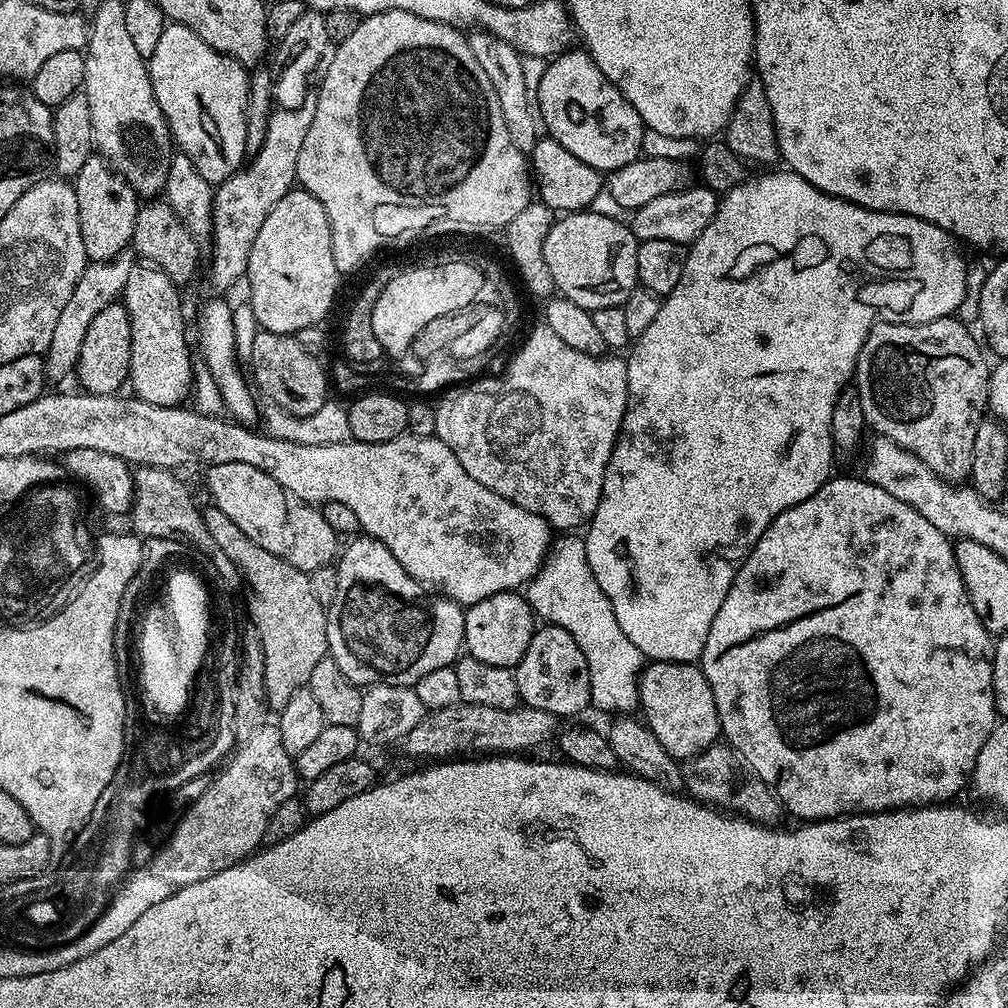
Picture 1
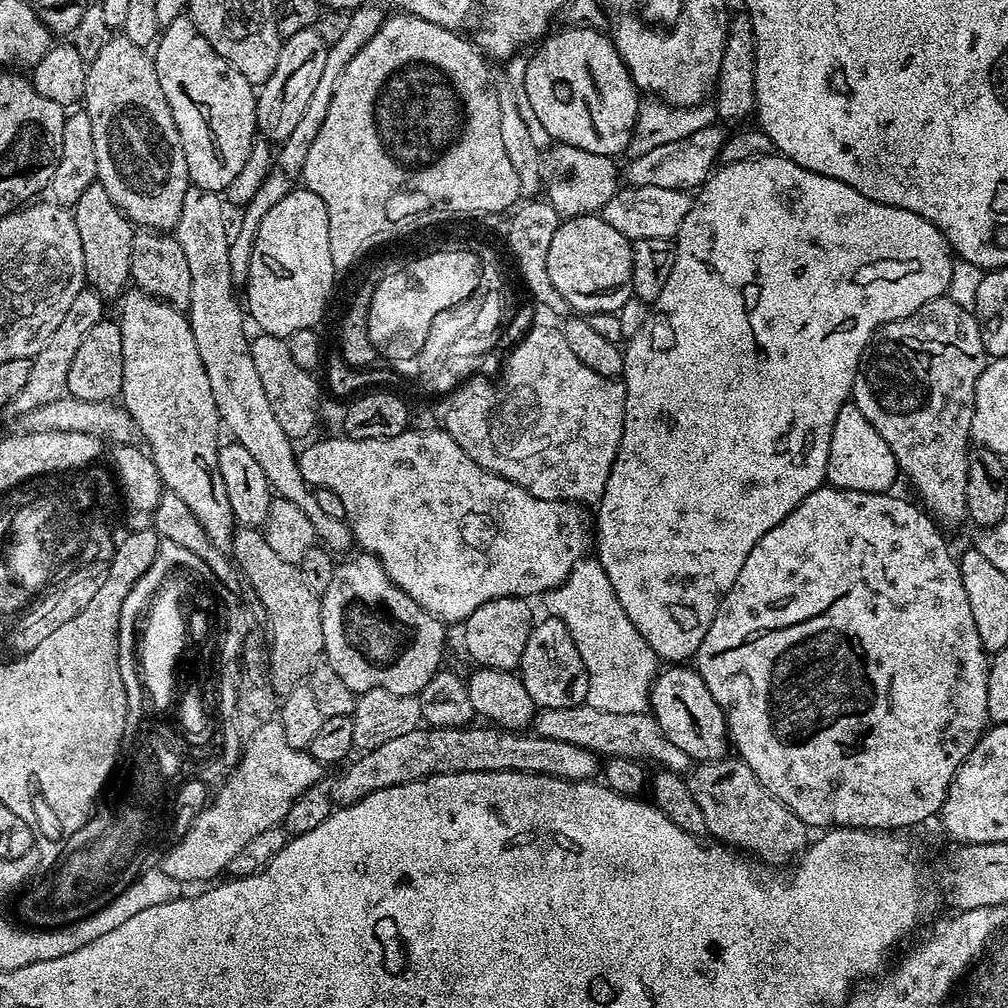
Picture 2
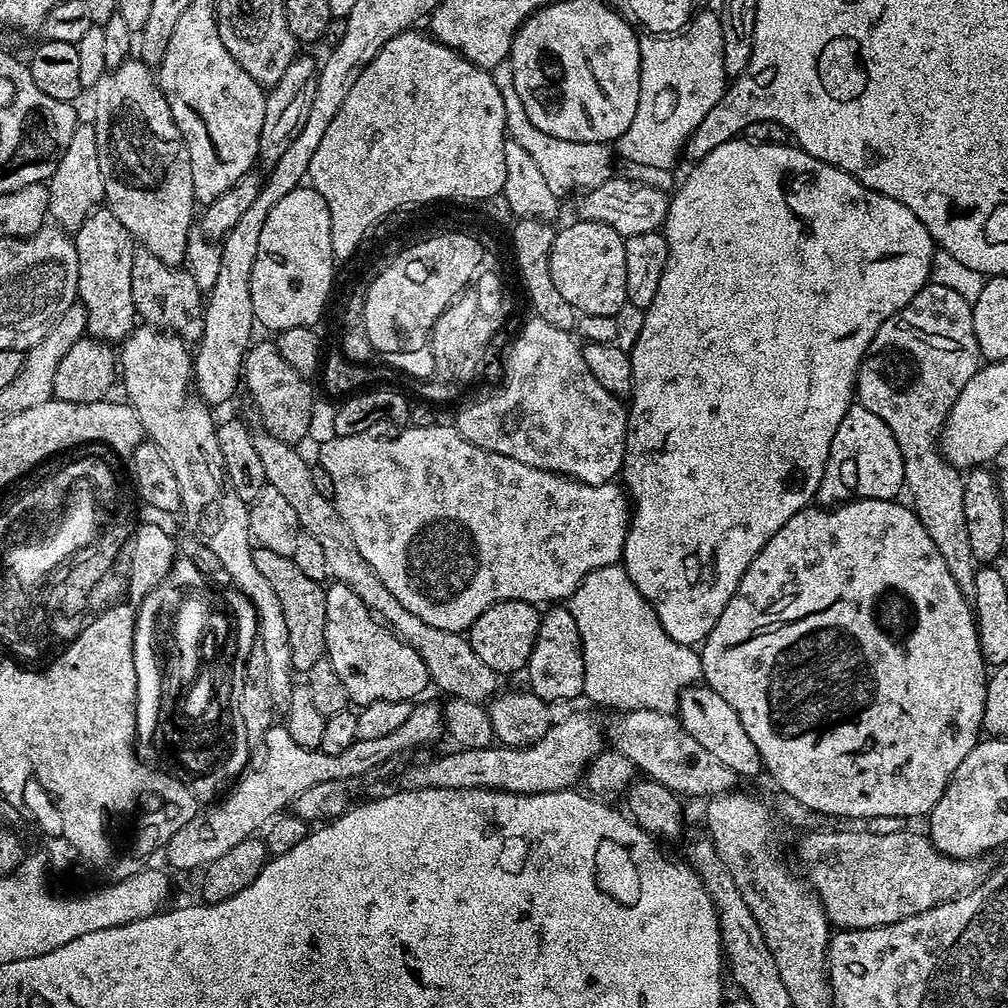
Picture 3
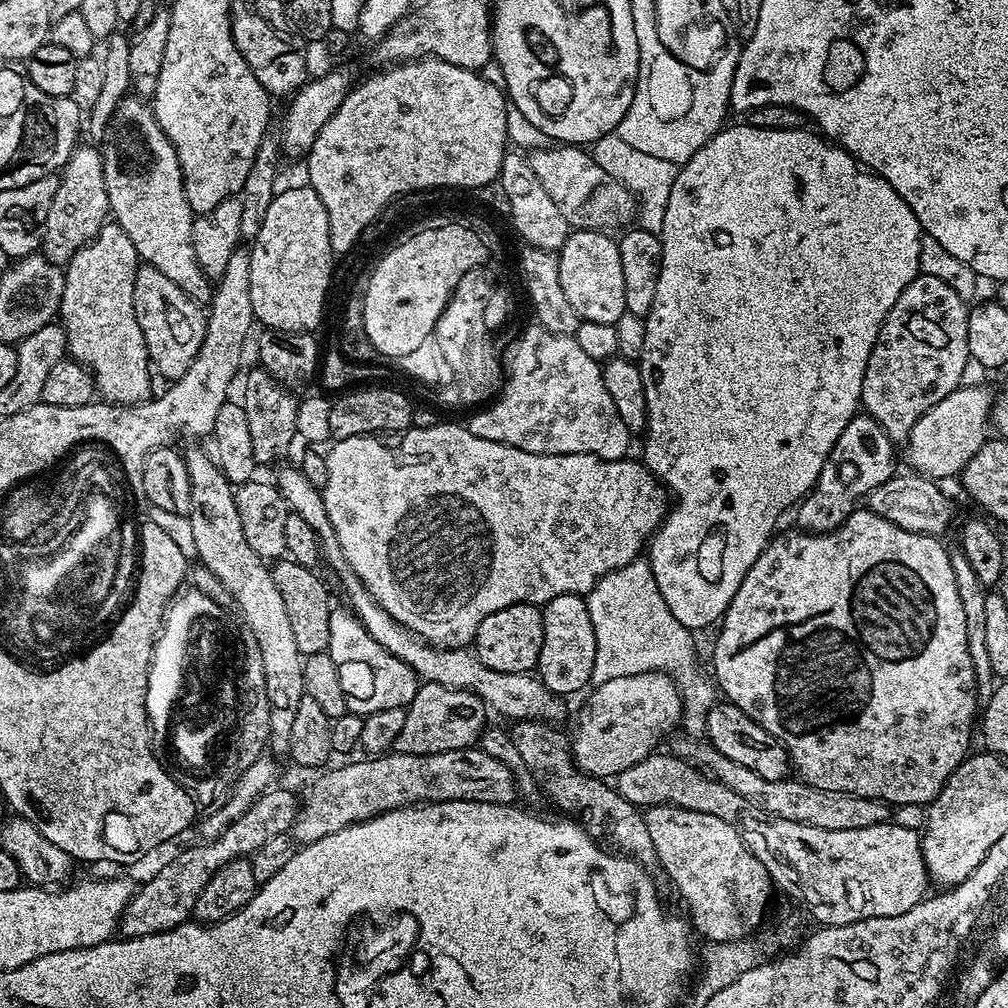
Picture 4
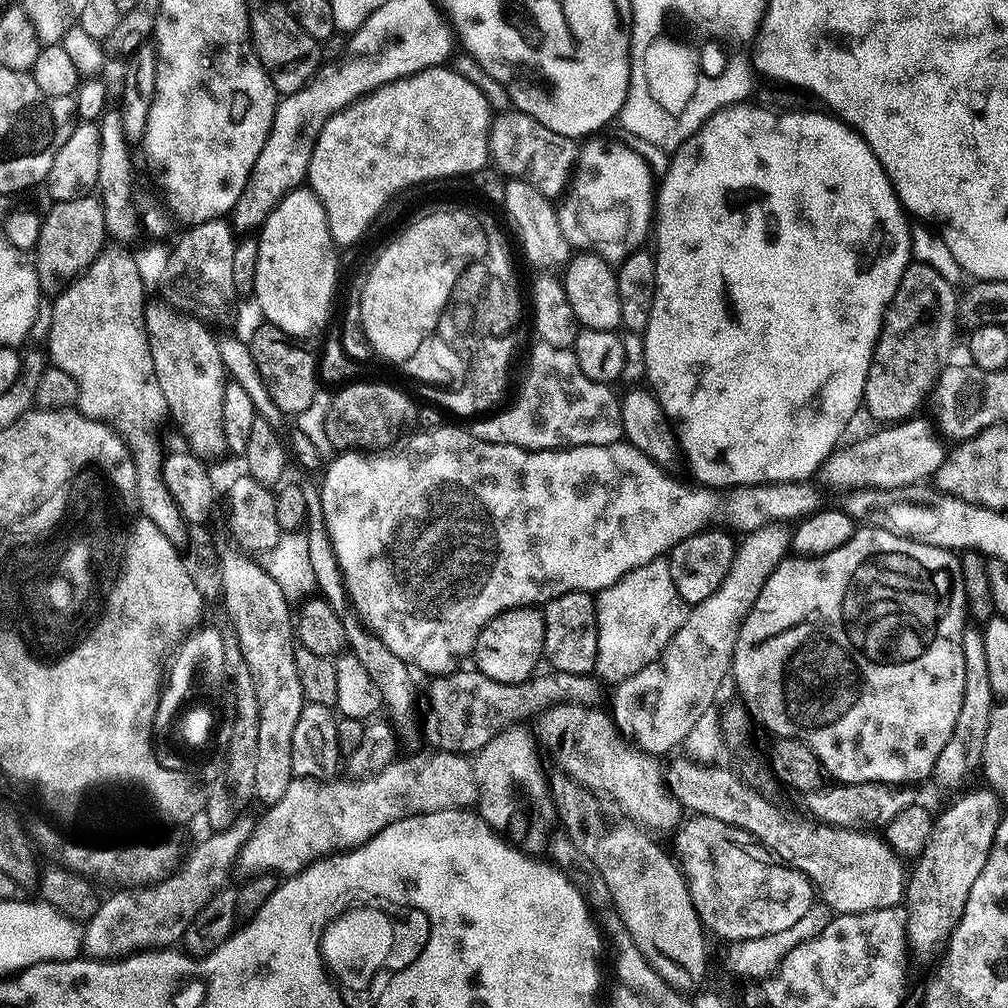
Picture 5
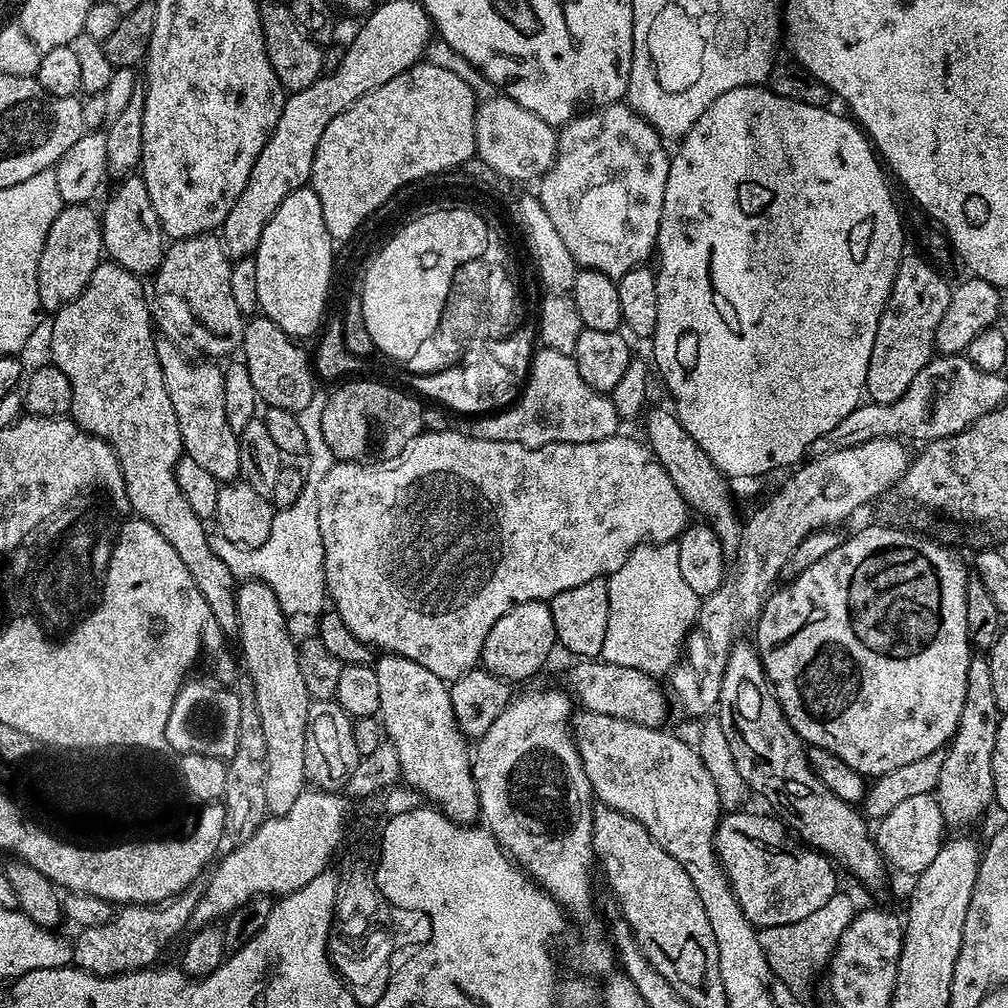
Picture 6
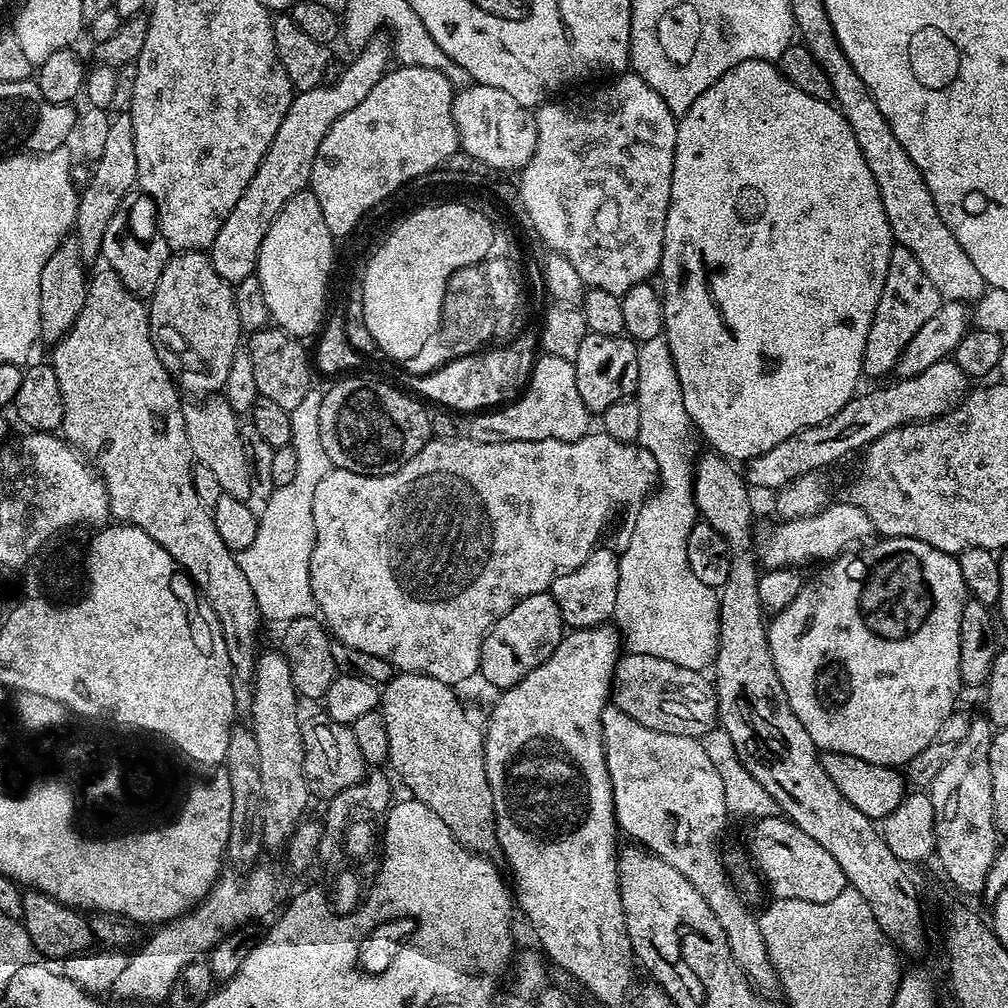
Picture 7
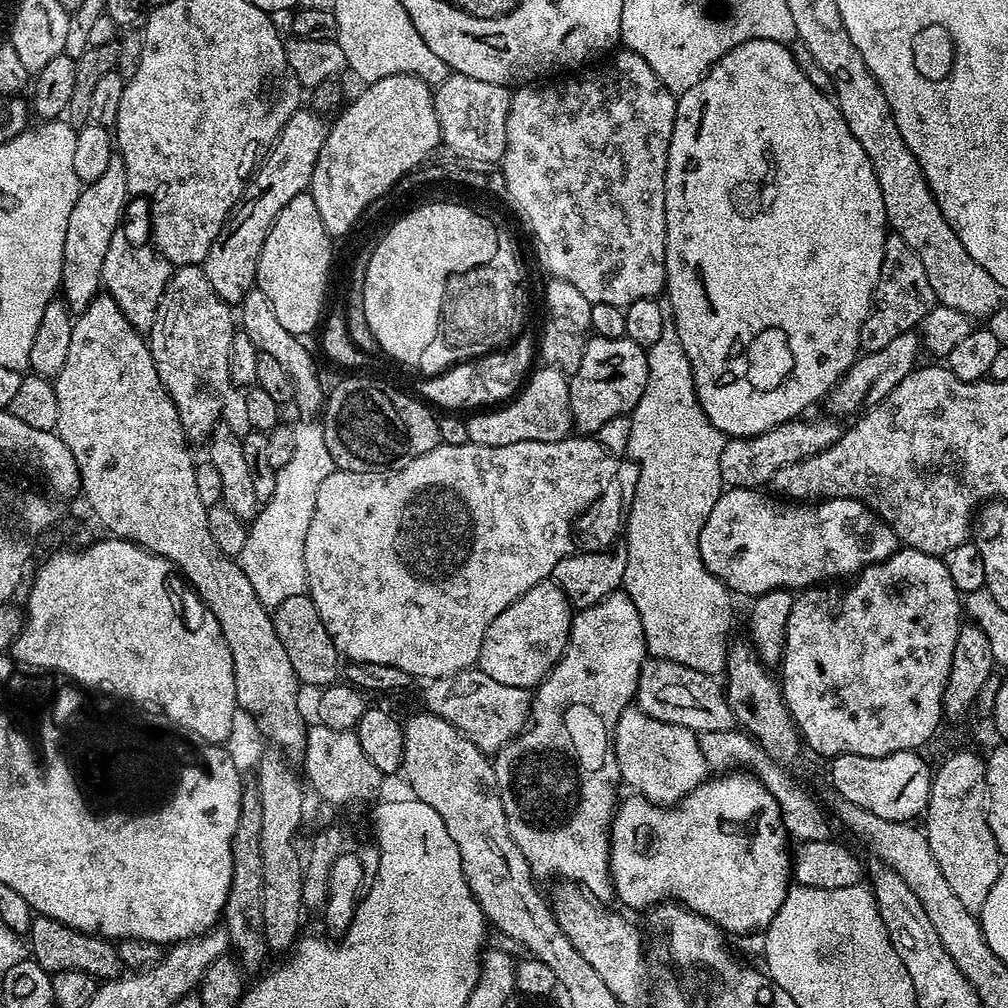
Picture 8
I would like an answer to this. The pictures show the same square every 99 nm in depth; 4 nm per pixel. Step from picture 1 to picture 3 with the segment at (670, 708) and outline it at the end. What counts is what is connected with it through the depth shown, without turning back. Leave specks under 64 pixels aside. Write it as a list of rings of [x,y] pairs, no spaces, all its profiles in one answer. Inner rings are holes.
[[[693,686],[684,689],[680,694],[680,706],[678,709],[680,724],[708,753],[714,754],[722,766],[730,766],[730,770],[736,772],[737,777],[761,775],[762,765],[758,746],[750,742],[750,734],[742,730],[742,722],[738,722],[738,714],[730,707],[726,698],[721,698],[714,689],[707,686]]]

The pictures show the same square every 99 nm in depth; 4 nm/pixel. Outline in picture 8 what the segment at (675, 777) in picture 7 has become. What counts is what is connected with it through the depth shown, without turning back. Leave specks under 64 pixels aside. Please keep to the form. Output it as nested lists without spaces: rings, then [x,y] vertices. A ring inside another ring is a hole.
[[[629,706],[622,710],[622,714],[616,723],[616,750],[615,767],[620,769],[620,779],[625,785],[628,784],[633,793],[644,796],[652,804],[671,806],[683,796],[688,795],[709,779],[710,769],[706,758],[699,749],[697,733],[680,725],[672,725],[670,722],[662,722],[652,718],[637,706]]]

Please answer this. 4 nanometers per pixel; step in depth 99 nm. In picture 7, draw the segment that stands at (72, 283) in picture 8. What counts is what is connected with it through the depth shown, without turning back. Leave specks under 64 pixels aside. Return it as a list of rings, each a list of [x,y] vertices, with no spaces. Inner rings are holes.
[[[127,114],[113,115],[110,119],[110,131],[102,154],[91,165],[90,175],[86,183],[79,189],[76,202],[76,223],[74,239],[80,256],[86,262],[101,259],[102,234],[106,234],[106,226],[116,212],[121,211],[120,199],[131,188],[137,187],[138,158],[134,158],[134,126]]]

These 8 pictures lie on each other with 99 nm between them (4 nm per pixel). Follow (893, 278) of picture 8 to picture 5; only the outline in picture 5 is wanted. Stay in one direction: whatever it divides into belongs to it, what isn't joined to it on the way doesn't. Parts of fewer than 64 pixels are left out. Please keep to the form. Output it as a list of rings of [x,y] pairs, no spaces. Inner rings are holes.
[[[913,262],[902,274],[902,282],[898,282],[898,290],[890,302],[884,315],[884,325],[872,355],[872,365],[864,387],[864,403],[873,421],[885,425],[897,423],[917,415],[920,407],[925,407],[930,393],[936,386],[940,371],[949,363],[952,343],[956,340],[956,324],[958,325],[958,292],[957,289],[933,267]]]

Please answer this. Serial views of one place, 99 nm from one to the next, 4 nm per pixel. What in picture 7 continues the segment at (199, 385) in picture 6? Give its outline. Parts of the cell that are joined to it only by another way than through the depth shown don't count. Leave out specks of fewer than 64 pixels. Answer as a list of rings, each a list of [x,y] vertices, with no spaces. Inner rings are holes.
[[[222,394],[206,396],[192,403],[196,404],[185,403],[183,410],[186,438],[190,442],[193,461],[214,470],[218,486],[222,486],[224,495],[251,501],[253,495],[250,490],[250,466],[246,466],[246,450],[242,450],[241,421],[237,412]]]

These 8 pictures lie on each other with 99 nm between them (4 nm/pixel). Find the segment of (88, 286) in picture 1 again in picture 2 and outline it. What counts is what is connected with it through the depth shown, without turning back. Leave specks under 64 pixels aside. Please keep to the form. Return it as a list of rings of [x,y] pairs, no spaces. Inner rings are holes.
[[[85,286],[74,297],[74,302],[70,302],[70,310],[66,310],[62,322],[58,322],[58,330],[54,330],[54,334],[50,334],[46,346],[42,346],[42,350],[38,350],[38,354],[32,357],[30,379],[26,382],[26,386],[22,386],[22,390],[18,390],[15,398],[3,408],[3,415],[23,418],[26,414],[38,410],[38,406],[46,406],[55,400],[65,399],[68,390],[68,375],[70,366],[74,362],[74,354],[78,351],[78,345],[82,343],[82,338],[86,338],[86,333],[99,320],[105,319],[104,307],[106,307],[104,297],[92,291],[91,287]]]

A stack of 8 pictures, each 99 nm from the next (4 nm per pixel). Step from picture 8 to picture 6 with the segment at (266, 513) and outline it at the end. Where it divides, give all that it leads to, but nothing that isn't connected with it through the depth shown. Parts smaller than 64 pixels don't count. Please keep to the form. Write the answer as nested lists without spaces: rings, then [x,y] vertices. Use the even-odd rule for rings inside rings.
[[[318,390],[306,410],[298,413],[302,422],[302,434],[306,437],[306,479],[302,494],[298,494],[291,506],[279,509],[274,522],[270,526],[270,538],[257,548],[243,548],[230,542],[225,536],[216,534],[210,539],[210,550],[241,581],[257,580],[274,592],[278,598],[278,606],[282,606],[284,615],[319,617],[326,608],[326,589],[324,586],[324,547],[322,546],[322,530],[318,526],[318,486],[326,474],[330,474],[336,456],[326,446],[326,437],[322,434],[322,410],[328,401],[328,392]]]

